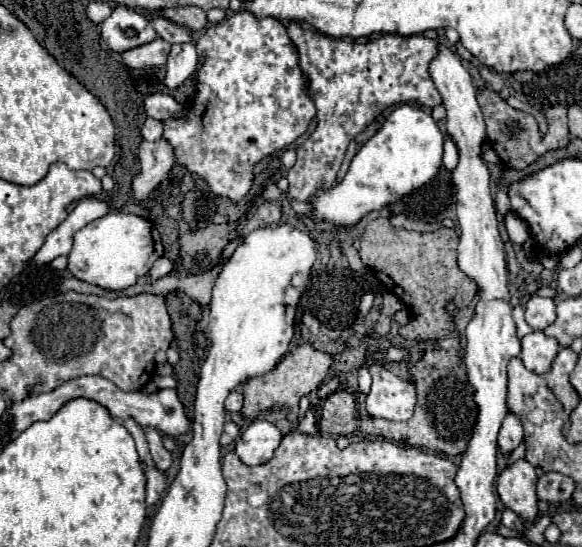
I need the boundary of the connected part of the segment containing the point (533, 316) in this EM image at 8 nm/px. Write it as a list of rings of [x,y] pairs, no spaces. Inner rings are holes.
[[[531,295],[525,303],[525,319],[533,329],[545,329],[557,319],[555,301],[539,295]]]

